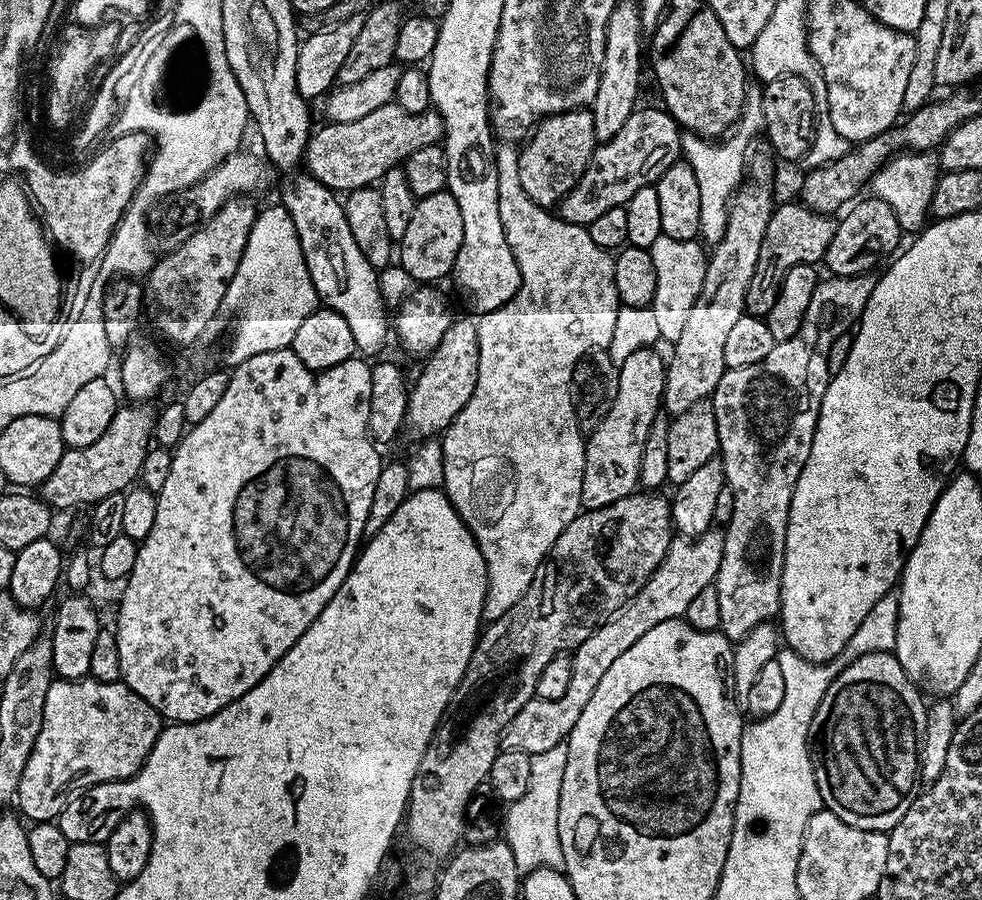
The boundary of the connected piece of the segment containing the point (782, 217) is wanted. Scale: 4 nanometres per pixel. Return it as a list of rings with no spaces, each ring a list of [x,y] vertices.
[[[803,202],[773,207],[770,222],[766,222],[766,234],[762,238],[762,250],[758,250],[758,266],[754,266],[754,278],[746,290],[744,311],[750,316],[766,318],[778,299],[778,290],[786,270],[799,264],[819,265],[836,233],[837,221],[831,215],[816,213]]]

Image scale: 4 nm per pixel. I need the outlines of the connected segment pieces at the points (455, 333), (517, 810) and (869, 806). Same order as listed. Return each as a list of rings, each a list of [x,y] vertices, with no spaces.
[[[453,319],[450,330],[442,334],[442,342],[423,361],[420,377],[411,381],[406,428],[416,438],[436,438],[447,432],[462,406],[470,402],[470,394],[474,394],[478,382],[478,330],[475,319],[464,319],[468,320]]]
[[[567,743],[550,746],[550,750],[542,750],[542,754],[534,754],[530,762],[530,782],[526,794],[517,801],[509,803],[504,820],[502,816],[502,836],[513,851],[514,861],[520,874],[527,874],[539,868],[563,869],[564,855],[562,842],[558,838],[558,798],[562,798],[562,774],[566,774],[566,758],[568,757]]]
[[[877,650],[865,656],[860,656],[856,660],[847,661],[830,682],[830,686],[814,714],[812,725],[808,731],[812,772],[816,775],[816,785],[820,791],[823,807],[827,811],[838,814],[838,818],[842,818],[842,822],[850,822],[850,826],[858,826],[858,830],[874,830],[875,832],[889,833],[894,826],[898,826],[902,814],[906,814],[906,810],[910,810],[910,806],[915,802],[918,795],[916,784],[918,785],[918,777],[920,775],[920,745],[924,739],[927,717],[928,709],[925,697],[920,689],[912,683],[911,678],[906,674],[906,670],[902,670],[898,658],[891,651]]]

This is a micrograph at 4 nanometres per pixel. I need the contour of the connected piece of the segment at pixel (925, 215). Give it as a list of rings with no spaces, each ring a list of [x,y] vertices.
[[[901,151],[888,159],[872,176],[871,195],[886,202],[886,206],[894,210],[894,218],[898,218],[901,233],[916,234],[929,223],[930,202],[934,198],[934,188],[941,175],[940,157],[935,151]]]

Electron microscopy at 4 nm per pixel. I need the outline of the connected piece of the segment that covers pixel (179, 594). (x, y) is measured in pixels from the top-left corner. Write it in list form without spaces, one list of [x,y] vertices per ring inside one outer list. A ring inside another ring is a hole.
[[[286,347],[282,350],[266,350],[266,354],[254,354],[250,358],[246,358],[246,362],[235,365],[231,369],[228,385],[226,386],[226,394],[218,401],[217,408],[207,418],[202,418],[202,422],[191,425],[185,431],[180,443],[176,445],[172,452],[170,474],[167,475],[166,484],[162,486],[162,490],[156,498],[158,514],[154,514],[154,527],[150,530],[150,534],[146,534],[144,540],[139,541],[138,558],[134,562],[134,570],[130,570],[127,580],[123,581],[122,591],[118,596],[118,611],[114,627],[116,641],[118,642],[118,658],[120,659],[120,674],[123,683],[132,688],[134,694],[146,698],[146,702],[150,702],[150,706],[154,706],[154,710],[159,712],[165,721],[178,724],[193,724],[196,720],[205,720],[207,716],[218,714],[218,710],[222,710],[227,704],[234,702],[238,698],[242,698],[242,694],[246,694],[258,682],[262,682],[262,678],[266,678],[269,670],[288,653],[290,646],[294,646],[294,642],[298,642],[298,638],[302,638],[302,634],[306,634],[309,626],[319,618],[320,611],[328,605],[330,598],[334,598],[338,586],[342,586],[342,582],[349,572],[352,571],[352,566],[355,564],[358,555],[358,549],[362,544],[366,518],[370,514],[370,502],[374,502],[374,482],[378,482],[378,474],[382,467],[382,459],[380,460],[379,454],[376,453],[378,451],[377,445],[368,432],[371,373],[372,364],[364,358],[353,358],[333,368],[327,368],[324,372],[314,372],[304,365],[298,358],[298,354],[292,352],[291,347]]]

